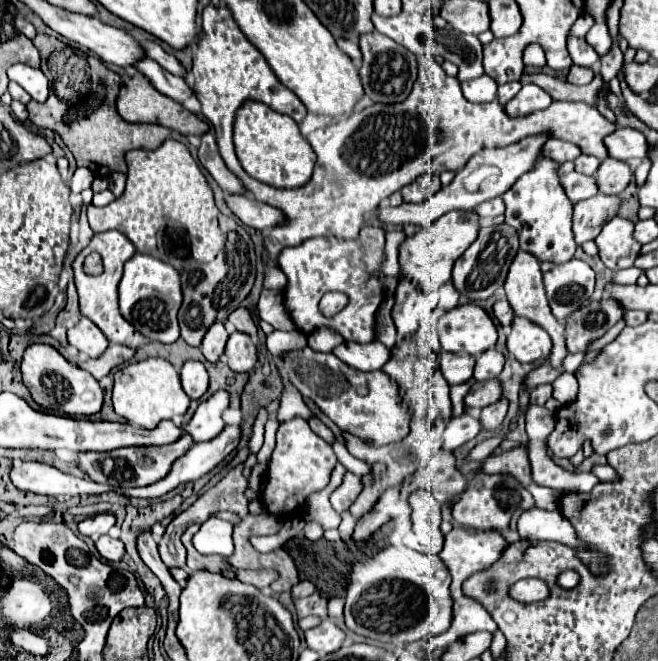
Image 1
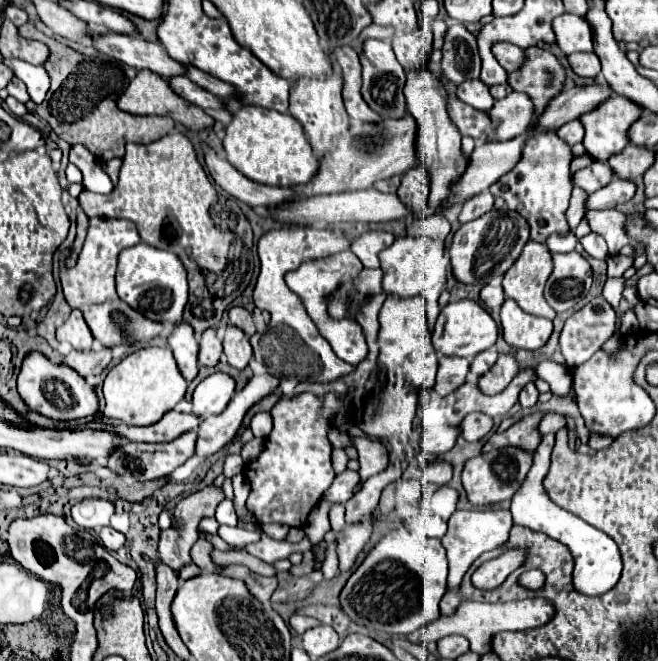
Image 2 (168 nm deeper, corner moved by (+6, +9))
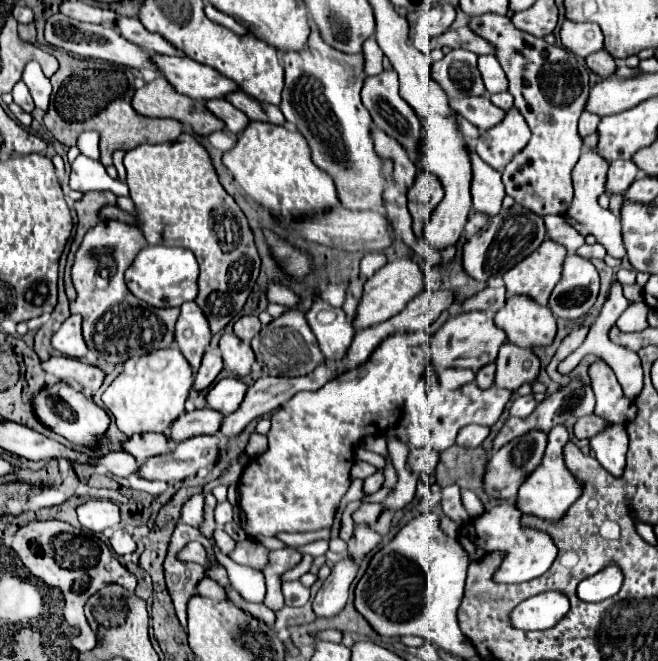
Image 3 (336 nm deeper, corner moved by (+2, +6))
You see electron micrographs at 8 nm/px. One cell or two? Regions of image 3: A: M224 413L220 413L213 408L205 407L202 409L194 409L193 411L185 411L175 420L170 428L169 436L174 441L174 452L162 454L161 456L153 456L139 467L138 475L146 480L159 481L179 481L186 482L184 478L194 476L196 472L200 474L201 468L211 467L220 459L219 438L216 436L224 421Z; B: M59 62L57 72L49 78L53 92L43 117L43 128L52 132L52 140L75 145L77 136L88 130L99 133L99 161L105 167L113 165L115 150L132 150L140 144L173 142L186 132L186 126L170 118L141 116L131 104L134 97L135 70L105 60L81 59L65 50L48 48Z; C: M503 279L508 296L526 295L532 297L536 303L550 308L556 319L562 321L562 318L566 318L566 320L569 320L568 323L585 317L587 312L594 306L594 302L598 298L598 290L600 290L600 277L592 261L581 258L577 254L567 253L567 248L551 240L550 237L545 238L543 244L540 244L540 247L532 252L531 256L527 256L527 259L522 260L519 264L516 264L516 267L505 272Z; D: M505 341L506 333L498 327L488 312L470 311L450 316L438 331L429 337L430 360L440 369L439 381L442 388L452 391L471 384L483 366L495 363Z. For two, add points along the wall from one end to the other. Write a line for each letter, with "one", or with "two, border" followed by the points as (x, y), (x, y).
A: two, border (215, 435), (193, 435), (176, 444)
B: one
C: two, border (567, 253), (562, 262), (559, 279), (549, 293), (547, 305)
D: two, border (440, 371), (448, 367), (460, 367), (468, 368), (475, 374)

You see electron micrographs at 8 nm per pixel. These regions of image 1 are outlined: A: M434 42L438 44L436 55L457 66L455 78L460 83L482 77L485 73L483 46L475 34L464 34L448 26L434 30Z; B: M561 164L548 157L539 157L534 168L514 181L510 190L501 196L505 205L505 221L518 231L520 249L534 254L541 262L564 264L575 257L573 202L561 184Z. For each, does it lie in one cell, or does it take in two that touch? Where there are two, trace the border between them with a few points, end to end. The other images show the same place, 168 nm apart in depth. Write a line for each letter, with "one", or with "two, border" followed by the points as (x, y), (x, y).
A: one
B: one

